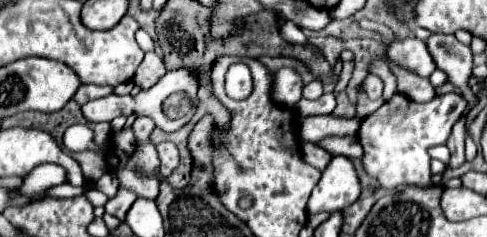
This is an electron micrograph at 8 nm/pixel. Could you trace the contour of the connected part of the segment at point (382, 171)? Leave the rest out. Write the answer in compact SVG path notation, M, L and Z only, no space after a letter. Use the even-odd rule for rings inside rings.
M395 94L379 110L361 120L359 126L359 144L363 146L363 168L365 172L379 180L381 188L397 188L401 184L431 186L429 172L429 146L445 144L453 124L459 120L467 102L461 94L443 94L435 96L427 104L417 104L405 94Z

